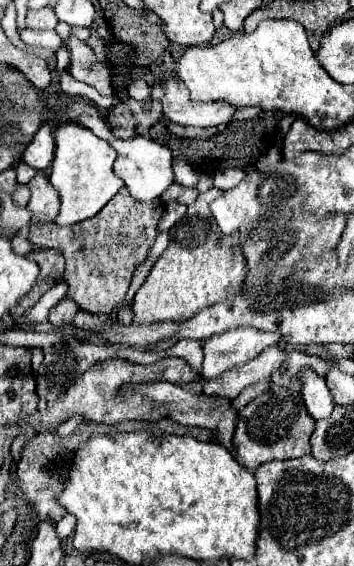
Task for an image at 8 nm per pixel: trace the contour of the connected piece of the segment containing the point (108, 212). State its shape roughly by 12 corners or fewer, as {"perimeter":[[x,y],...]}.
{"perimeter":[[122,188],[100,216],[28,240],[66,258],[68,298],[112,314],[156,238],[162,200]]}

